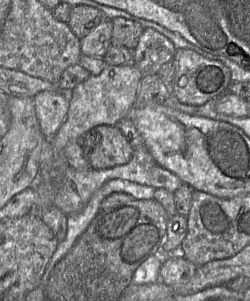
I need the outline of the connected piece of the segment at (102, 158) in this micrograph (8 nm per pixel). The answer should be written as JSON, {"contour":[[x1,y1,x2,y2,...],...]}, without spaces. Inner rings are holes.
{"contour":[[97,125,80,140,92,169,107,169,128,163,133,147,116,125]]}

